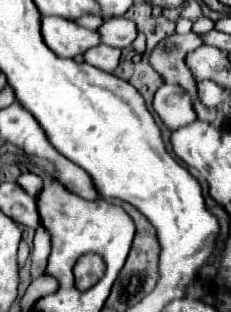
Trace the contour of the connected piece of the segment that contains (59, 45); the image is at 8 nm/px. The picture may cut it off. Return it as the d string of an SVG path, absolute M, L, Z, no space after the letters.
M43 18L41 34L45 44L61 58L75 58L77 54L85 54L89 48L97 46L99 34L93 30L81 28L75 22L65 18Z

